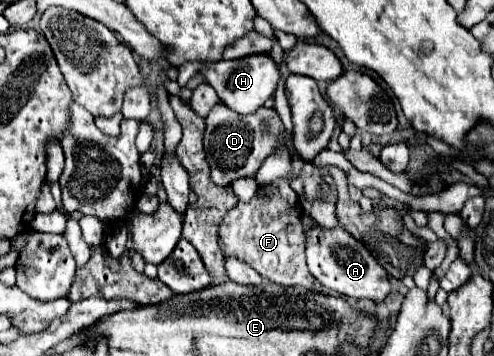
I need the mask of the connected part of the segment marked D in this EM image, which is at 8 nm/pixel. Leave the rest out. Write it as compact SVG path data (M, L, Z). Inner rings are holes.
M217 104L207 116L205 130L205 154L211 168L211 180L217 186L229 186L237 178L253 178L261 168L263 160L275 150L281 132L285 130L281 116L275 108L261 106L253 114L235 114L231 108ZM267 120L271 124L269 134L261 134L261 122Z

